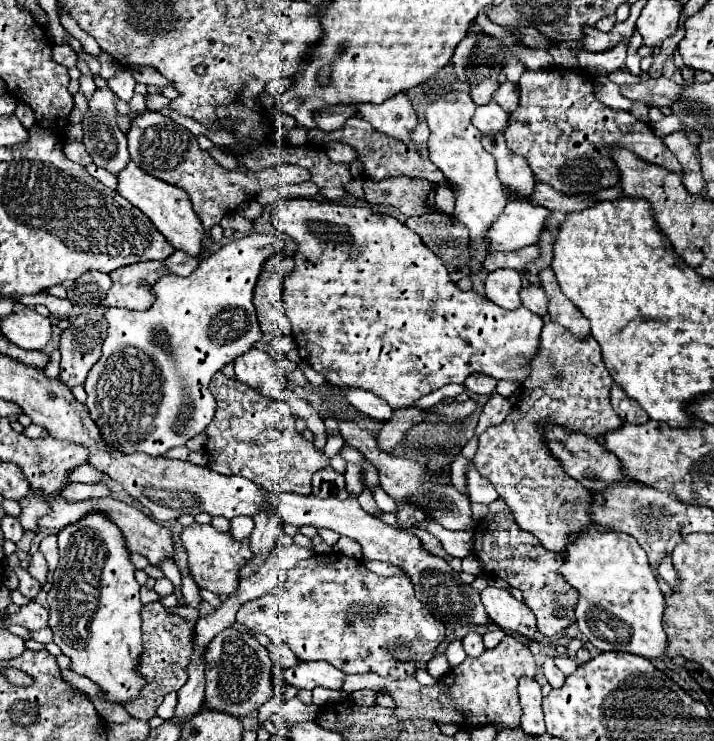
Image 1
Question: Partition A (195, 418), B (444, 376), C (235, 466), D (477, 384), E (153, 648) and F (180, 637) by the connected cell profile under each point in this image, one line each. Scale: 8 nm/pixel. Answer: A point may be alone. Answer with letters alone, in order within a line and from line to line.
A
B
C
D
E F

